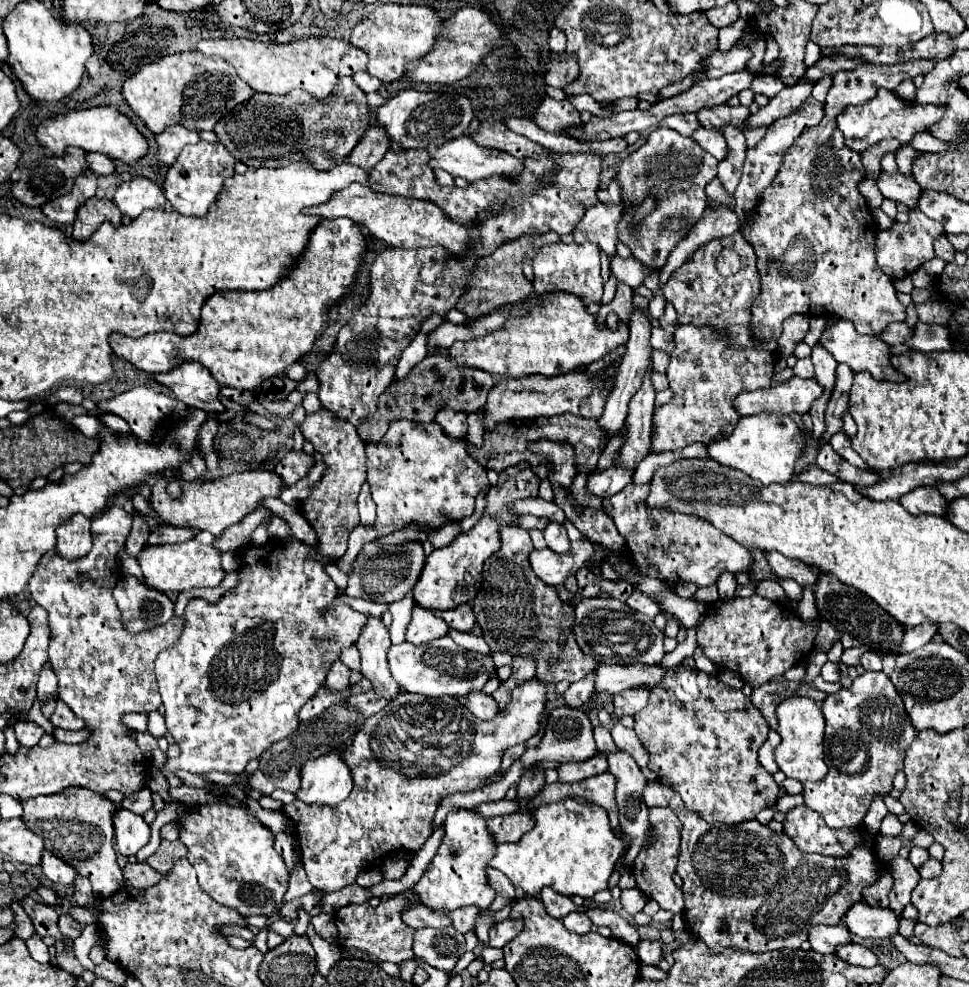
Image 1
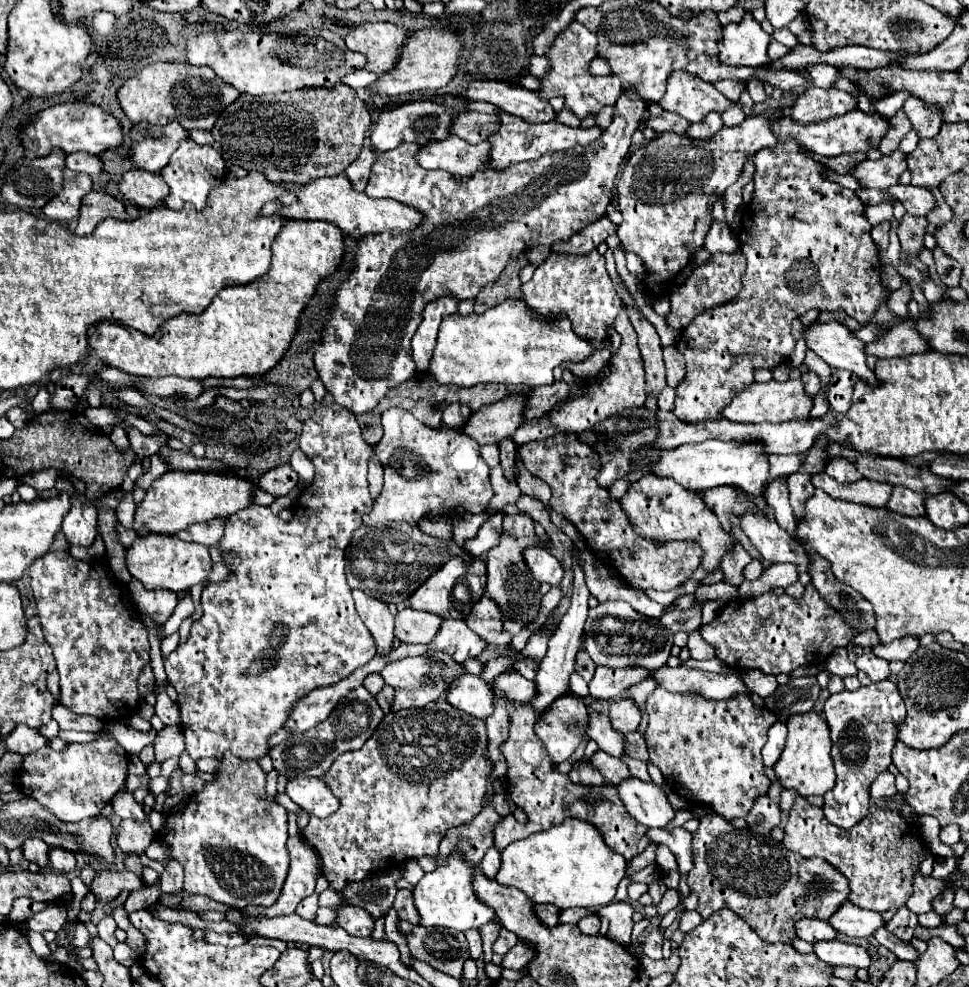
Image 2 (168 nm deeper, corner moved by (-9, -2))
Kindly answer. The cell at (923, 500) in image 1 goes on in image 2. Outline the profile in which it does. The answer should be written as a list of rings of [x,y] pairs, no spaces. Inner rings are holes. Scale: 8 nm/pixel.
[[[894,486],[894,494],[890,502],[886,502],[886,508],[902,516],[924,516],[924,496],[906,486]]]

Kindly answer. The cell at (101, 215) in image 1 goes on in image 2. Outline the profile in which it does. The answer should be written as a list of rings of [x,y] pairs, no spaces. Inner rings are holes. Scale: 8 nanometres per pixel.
[[[90,192],[86,198],[82,198],[82,208],[80,208],[80,218],[76,226],[78,236],[88,236],[98,222],[104,218],[116,218],[116,220],[126,220],[126,208],[124,202],[104,194],[104,192]]]

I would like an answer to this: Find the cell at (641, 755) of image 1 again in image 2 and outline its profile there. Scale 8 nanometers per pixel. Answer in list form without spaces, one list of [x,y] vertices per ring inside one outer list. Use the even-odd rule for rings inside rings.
[[[592,712],[588,716],[588,728],[586,728],[586,736],[590,740],[594,740],[598,744],[598,748],[602,748],[606,754],[620,758],[624,752],[624,734],[616,734],[616,730],[610,728],[608,716],[600,714],[600,712]]]

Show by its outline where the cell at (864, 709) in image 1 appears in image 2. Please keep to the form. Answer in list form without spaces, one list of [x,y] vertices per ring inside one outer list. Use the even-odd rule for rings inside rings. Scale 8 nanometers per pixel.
[[[878,682],[854,692],[832,694],[824,704],[824,718],[830,728],[832,738],[832,760],[836,770],[836,784],[824,794],[824,814],[826,818],[840,826],[850,828],[858,824],[868,814],[870,784],[874,778],[888,770],[892,764],[890,752],[898,742],[896,730],[898,722],[906,716],[906,706],[898,694],[894,682]]]

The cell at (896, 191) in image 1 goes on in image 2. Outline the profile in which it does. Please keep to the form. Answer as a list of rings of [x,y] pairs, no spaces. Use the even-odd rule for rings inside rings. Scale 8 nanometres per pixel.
[[[896,150],[890,156],[884,156],[882,160],[862,160],[852,168],[852,176],[862,188],[874,188],[874,190],[886,190],[894,184],[898,184],[898,176],[907,170],[906,155]]]

